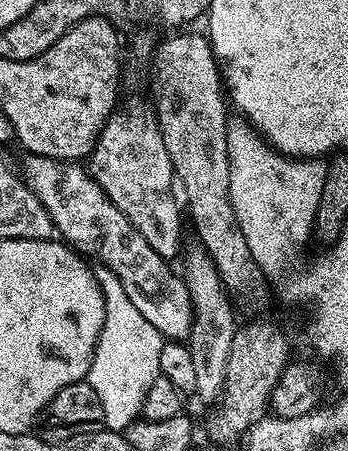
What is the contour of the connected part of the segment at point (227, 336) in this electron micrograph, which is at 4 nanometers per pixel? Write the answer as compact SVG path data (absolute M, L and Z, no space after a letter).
M199 244L194 245L194 248L187 254L183 277L193 308L193 324L189 331L187 345L191 352L191 360L194 361L195 394L211 406L220 399L222 388L225 386L226 360L230 354L231 340L234 338L237 320L233 316L232 301L226 294L220 274Z

